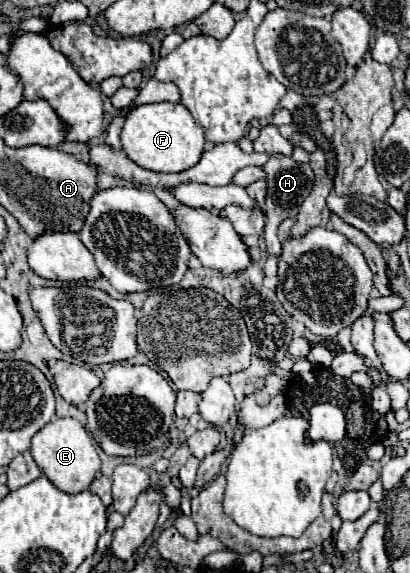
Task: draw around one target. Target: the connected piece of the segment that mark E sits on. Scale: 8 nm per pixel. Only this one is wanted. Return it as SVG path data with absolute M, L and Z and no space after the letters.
M73 417L51 419L51 423L47 423L47 427L43 427L43 431L39 431L39 435L35 435L35 439L31 441L31 455L43 475L65 493L79 493L89 489L91 481L95 479L101 467L91 437L87 435L85 427Z

